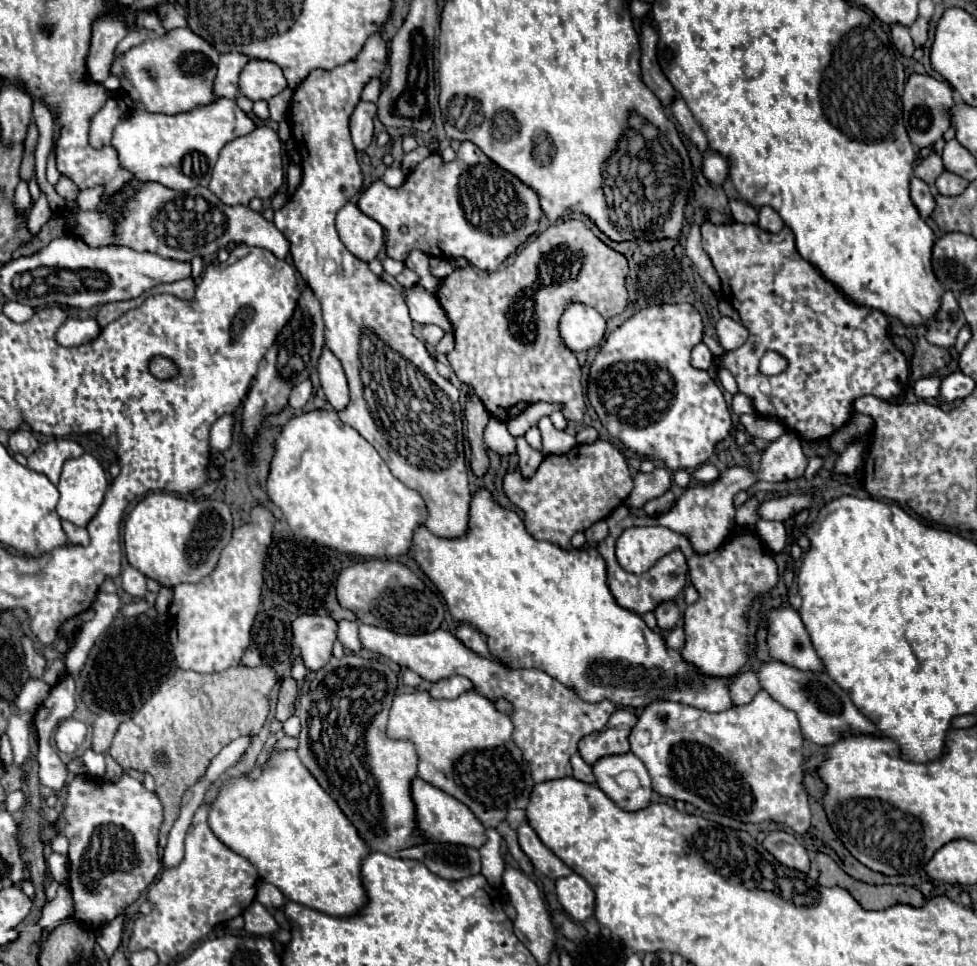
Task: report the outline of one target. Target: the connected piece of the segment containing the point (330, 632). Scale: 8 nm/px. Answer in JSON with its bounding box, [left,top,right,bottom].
[291,614,337,670]

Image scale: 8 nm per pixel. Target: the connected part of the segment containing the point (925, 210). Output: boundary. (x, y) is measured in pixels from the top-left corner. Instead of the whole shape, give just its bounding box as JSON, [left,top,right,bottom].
[911,176,935,218]

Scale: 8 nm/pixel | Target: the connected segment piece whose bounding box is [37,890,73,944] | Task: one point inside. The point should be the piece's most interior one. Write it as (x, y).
(55, 911)

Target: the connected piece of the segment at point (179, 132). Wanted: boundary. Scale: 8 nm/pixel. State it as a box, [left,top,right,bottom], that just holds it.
[111,98,255,192]

